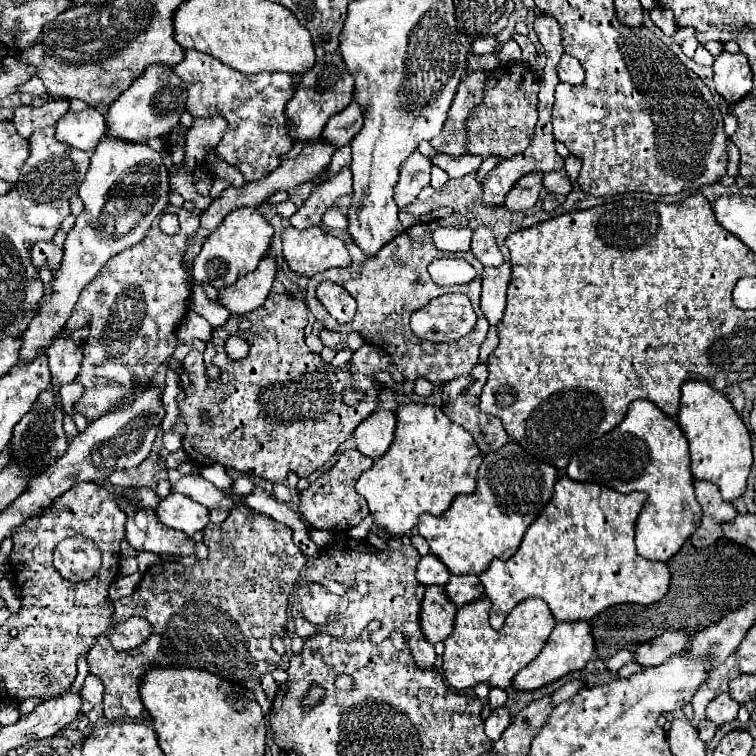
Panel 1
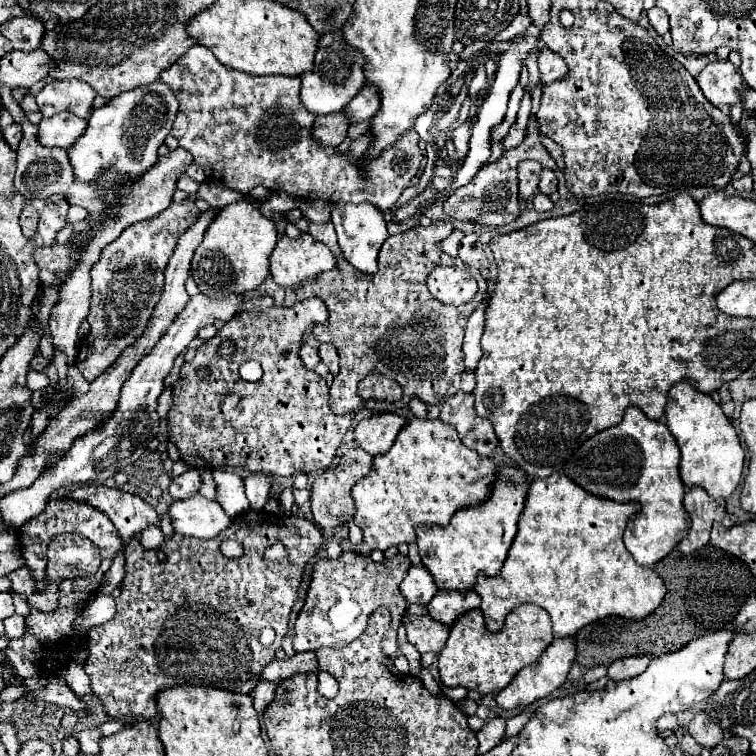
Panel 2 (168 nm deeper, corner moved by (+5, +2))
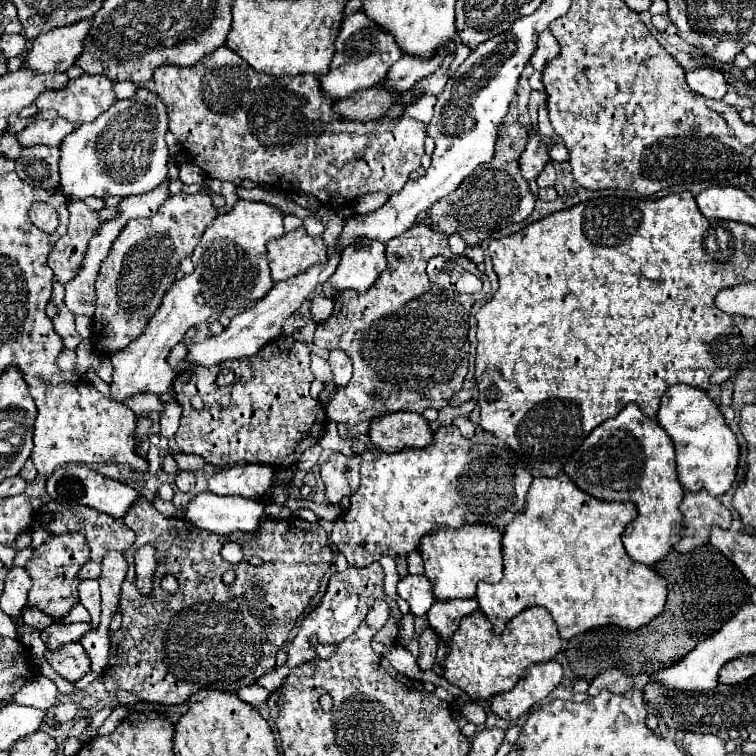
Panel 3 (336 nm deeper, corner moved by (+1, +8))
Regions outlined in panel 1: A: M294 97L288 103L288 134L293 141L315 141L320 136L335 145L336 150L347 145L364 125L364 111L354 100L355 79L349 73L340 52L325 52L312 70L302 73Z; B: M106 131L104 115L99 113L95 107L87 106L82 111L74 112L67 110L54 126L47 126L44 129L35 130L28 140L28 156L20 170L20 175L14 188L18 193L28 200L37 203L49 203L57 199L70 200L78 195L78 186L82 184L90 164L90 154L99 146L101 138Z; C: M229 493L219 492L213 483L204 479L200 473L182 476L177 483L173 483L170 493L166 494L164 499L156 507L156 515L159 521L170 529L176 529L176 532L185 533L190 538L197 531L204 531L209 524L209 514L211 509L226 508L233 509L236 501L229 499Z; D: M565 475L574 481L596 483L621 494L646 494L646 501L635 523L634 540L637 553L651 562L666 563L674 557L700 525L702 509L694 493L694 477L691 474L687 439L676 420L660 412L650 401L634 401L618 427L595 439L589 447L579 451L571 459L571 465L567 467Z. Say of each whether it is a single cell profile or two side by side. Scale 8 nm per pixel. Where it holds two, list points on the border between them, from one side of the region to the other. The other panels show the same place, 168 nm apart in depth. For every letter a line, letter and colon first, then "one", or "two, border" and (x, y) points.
A: two, border (353, 100), (326, 122), (322, 129), (322, 135)
B: two, border (54, 126), (54, 135), (59, 140), (74, 148), (80, 148), (89, 154)
C: two, border (170, 492), (181, 492), (210, 509)
D: one

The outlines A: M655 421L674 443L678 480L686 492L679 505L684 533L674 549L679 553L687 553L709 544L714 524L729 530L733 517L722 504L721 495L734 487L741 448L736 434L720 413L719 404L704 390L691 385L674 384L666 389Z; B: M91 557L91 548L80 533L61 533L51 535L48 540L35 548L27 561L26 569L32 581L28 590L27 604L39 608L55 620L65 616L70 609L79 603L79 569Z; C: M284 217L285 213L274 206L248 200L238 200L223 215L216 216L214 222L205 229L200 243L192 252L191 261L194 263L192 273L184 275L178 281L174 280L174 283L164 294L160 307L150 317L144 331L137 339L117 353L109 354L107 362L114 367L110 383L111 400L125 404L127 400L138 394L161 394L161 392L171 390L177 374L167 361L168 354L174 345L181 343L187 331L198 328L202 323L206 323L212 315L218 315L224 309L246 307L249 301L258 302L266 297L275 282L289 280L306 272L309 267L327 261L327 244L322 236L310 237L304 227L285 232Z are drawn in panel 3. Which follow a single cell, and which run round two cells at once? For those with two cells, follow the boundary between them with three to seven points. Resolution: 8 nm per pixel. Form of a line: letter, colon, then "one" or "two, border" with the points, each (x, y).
A: two, border (686, 493), (688, 491), (695, 492), (704, 489), (709, 494), (720, 498)
B: one
C: two, border (285, 234), (271, 239), (265, 245), (270, 275), (274, 282)

